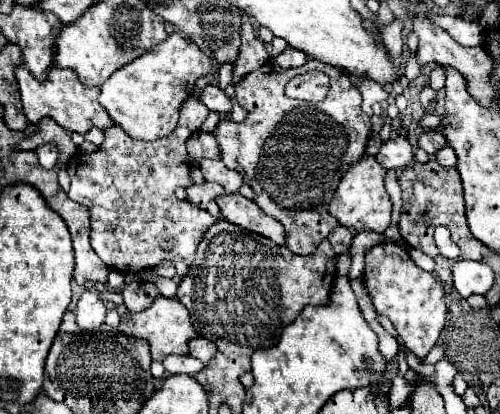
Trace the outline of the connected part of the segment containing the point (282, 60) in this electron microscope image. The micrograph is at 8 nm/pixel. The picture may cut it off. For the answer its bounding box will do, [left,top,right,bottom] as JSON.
[274,48,306,68]

